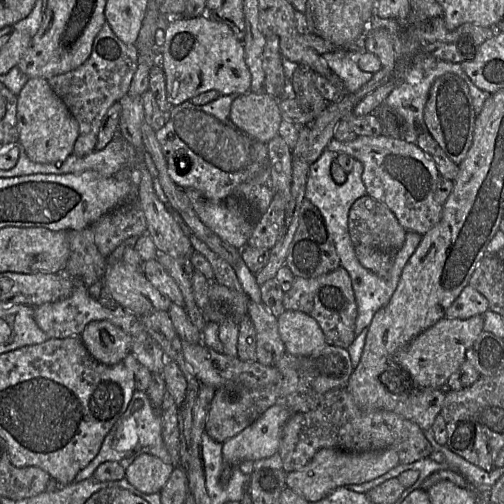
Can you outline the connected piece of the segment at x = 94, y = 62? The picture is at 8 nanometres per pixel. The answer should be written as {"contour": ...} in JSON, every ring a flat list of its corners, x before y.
{"contour":[[105,22,93,41,86,62,72,71,48,79,52,90,64,102,79,126,73,155,84,156,94,151,102,119,109,107,128,93,137,65,136,45,125,44]]}

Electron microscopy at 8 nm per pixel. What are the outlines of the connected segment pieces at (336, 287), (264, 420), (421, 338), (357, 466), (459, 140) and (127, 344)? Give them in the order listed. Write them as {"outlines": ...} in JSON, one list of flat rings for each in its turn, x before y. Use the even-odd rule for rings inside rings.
{"outlines":[[[343,267,315,278,295,277,291,288,284,293,283,305,286,310,301,311,314,318,327,344,347,350,356,338,357,304,350,276]],[[274,405,236,436,222,443,222,456,228,466,244,460,256,461,278,452,282,429,293,413]],[[482,315,465,320,444,317,402,348,396,354,396,363,410,375,418,387,441,389,466,360,466,352,483,331,483,325]],[[323,448,304,467,286,473,286,486,309,503,313,503,323,499,338,487,373,480,399,464,398,453,393,449,353,453]],[[445,74,437,78,429,92,424,107,424,122,428,132,445,154,457,165,466,157,473,141,477,113,465,81,456,74]],[[107,320,88,323,79,337,90,355,105,365,115,365,131,353,132,336]]]}

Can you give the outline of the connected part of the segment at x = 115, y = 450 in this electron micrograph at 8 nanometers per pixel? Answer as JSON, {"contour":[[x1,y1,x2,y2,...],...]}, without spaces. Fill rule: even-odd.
{"contour":[[135,390,126,411,105,436,98,454,85,468,77,473,75,482,91,478,97,467,106,461,118,462,126,470,136,457,144,453,156,456,165,463,171,463,171,457,162,438,160,410,152,407,146,392]]}

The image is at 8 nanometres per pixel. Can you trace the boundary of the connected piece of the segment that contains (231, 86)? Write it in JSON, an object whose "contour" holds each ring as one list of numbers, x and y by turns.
{"contour":[[208,16,187,19,167,18,165,41,161,49,162,69,166,80,167,101,179,105,194,96,214,90,221,95,250,92,251,73,240,42,227,24]]}

